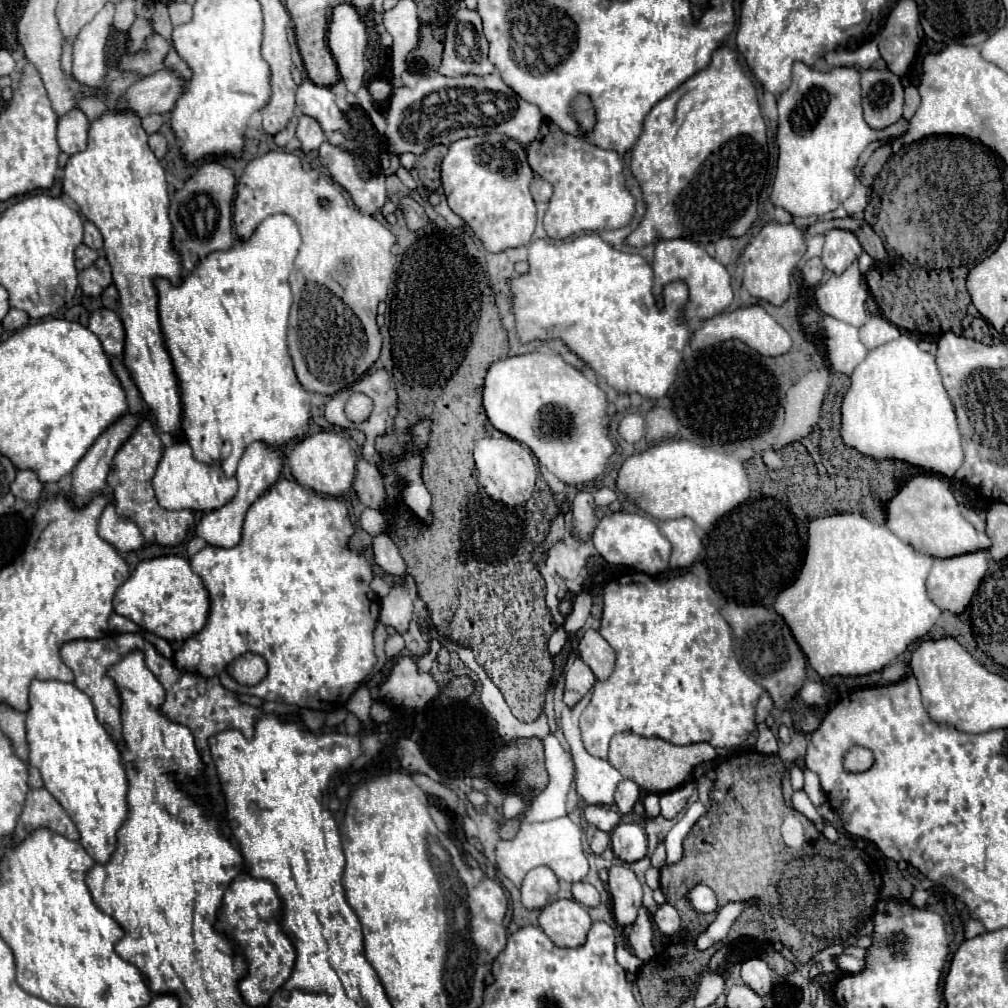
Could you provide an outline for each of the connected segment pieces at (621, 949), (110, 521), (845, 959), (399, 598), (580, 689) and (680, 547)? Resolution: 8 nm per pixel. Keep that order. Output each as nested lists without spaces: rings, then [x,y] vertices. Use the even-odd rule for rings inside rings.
[[[617,946],[617,962],[619,962],[627,972],[637,972],[637,968],[639,968],[639,958],[633,956],[625,946]]]
[[[107,504],[99,518],[99,536],[123,554],[141,550],[145,546],[145,540],[137,524],[125,516],[119,516],[113,504]]]
[[[845,954],[837,956],[837,958],[835,958],[835,964],[837,964],[837,968],[843,970],[843,972],[859,972],[859,970],[863,968],[863,960],[853,958],[853,956],[845,956]]]
[[[403,586],[391,588],[391,592],[381,600],[379,620],[385,626],[393,626],[399,634],[403,634],[407,632],[411,618],[413,618],[413,598],[409,588]]]
[[[577,656],[577,660],[571,664],[571,668],[565,674],[565,696],[563,702],[573,708],[595,684],[595,676],[591,668]]]
[[[689,518],[663,520],[659,522],[659,532],[671,542],[673,552],[669,558],[671,568],[689,568],[703,550],[697,526]]]

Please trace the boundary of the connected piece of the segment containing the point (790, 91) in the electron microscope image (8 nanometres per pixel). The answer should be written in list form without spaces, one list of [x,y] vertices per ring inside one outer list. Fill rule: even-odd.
[[[803,62],[793,64],[791,86],[777,100],[779,160],[777,160],[777,176],[771,192],[771,202],[779,208],[785,208],[791,216],[807,218],[807,216],[821,216],[835,210],[853,192],[853,184],[857,180],[855,166],[867,144],[873,140],[899,138],[907,130],[907,120],[899,120],[883,130],[873,130],[865,124],[859,80],[861,80],[861,70],[855,66],[837,66],[829,72],[819,72]]]

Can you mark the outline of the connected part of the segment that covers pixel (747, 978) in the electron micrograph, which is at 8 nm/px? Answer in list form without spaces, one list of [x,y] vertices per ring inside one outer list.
[[[749,958],[749,960],[741,962],[741,978],[759,996],[769,996],[773,980],[775,980],[775,972],[767,966],[765,960]]]

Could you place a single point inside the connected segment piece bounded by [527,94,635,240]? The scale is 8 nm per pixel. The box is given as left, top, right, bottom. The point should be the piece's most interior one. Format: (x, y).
(589, 193)

